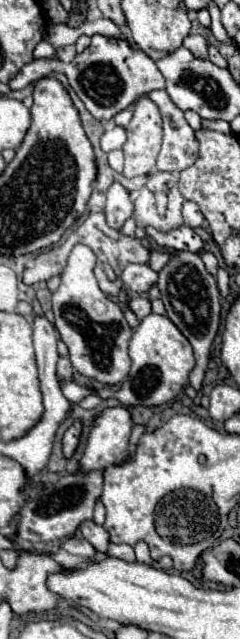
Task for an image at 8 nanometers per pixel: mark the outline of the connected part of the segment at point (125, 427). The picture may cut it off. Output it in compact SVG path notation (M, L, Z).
M112 407L96 417L90 431L84 457L80 461L82 471L104 469L114 463L122 463L128 455L128 437L132 431L130 411L124 407Z

